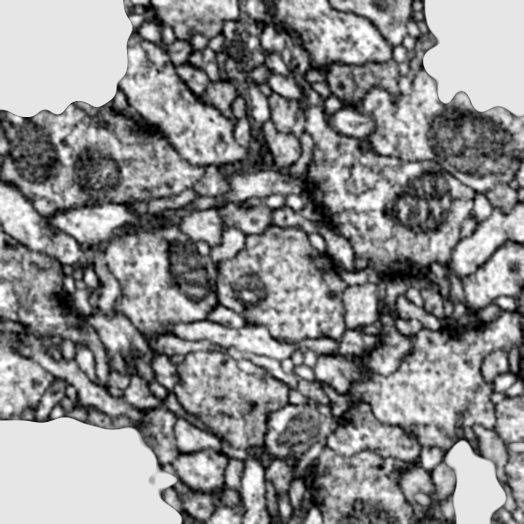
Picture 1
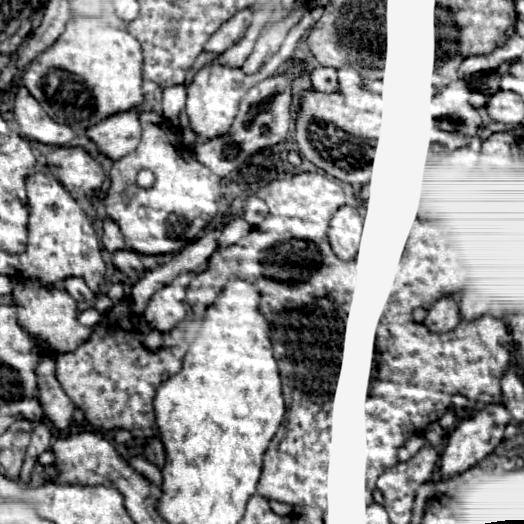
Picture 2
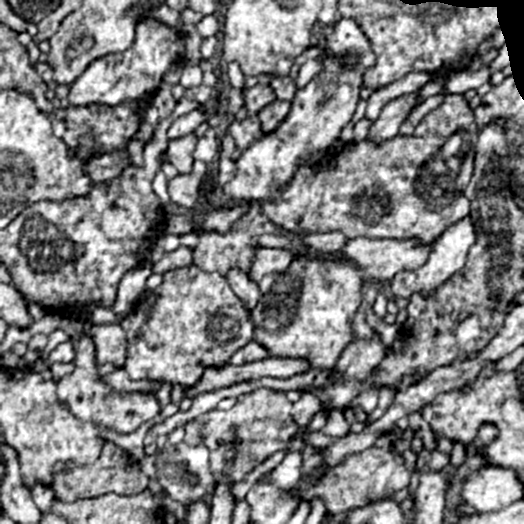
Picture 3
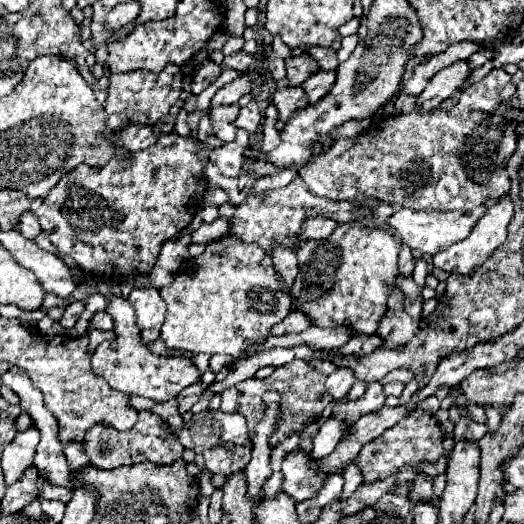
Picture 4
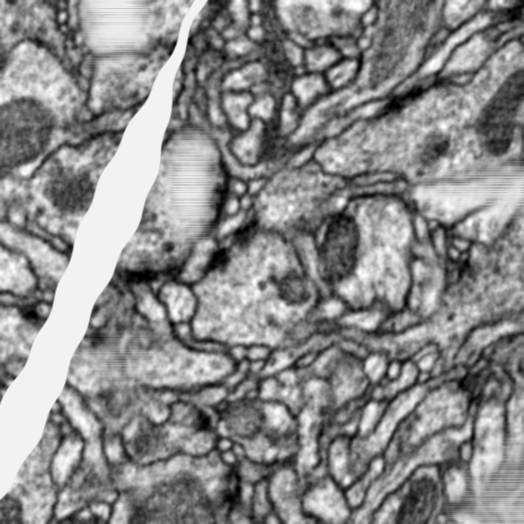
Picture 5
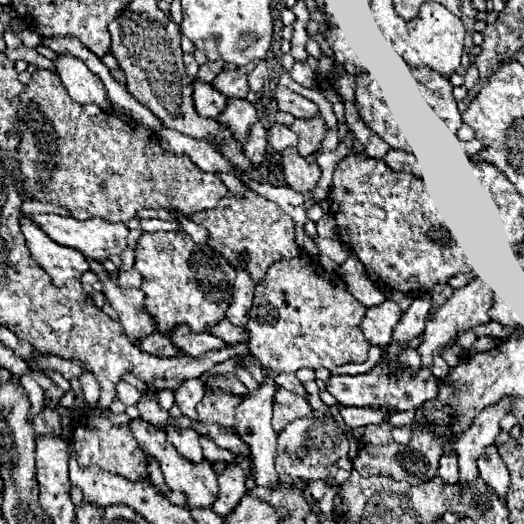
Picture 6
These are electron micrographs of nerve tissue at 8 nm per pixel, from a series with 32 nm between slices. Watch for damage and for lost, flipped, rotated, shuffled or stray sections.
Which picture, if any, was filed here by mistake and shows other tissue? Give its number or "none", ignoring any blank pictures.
2

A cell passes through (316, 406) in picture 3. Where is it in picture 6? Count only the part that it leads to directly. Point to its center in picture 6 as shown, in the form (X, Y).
(187, 394)

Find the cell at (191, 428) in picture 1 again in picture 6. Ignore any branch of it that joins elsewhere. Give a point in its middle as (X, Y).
(185, 441)

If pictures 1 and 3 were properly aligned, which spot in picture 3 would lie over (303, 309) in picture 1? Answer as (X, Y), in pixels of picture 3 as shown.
(167, 348)

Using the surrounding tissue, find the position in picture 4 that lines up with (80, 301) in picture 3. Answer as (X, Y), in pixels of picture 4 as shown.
(119, 267)

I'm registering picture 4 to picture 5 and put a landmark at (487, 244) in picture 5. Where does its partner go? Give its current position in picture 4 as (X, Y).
(467, 276)

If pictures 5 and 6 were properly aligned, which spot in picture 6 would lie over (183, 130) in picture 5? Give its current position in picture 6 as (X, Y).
(365, 153)

